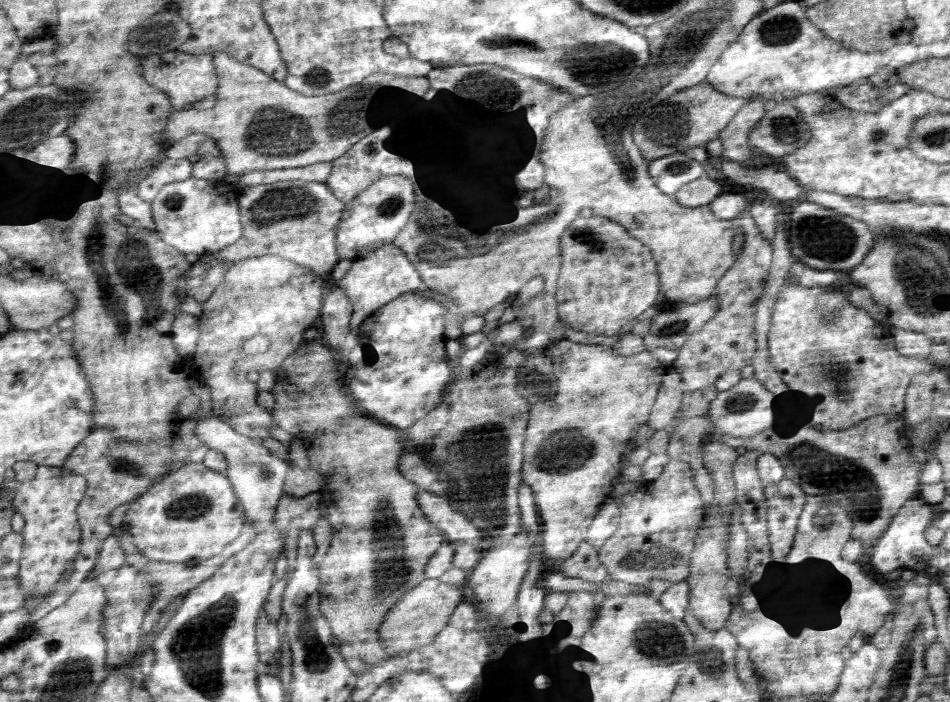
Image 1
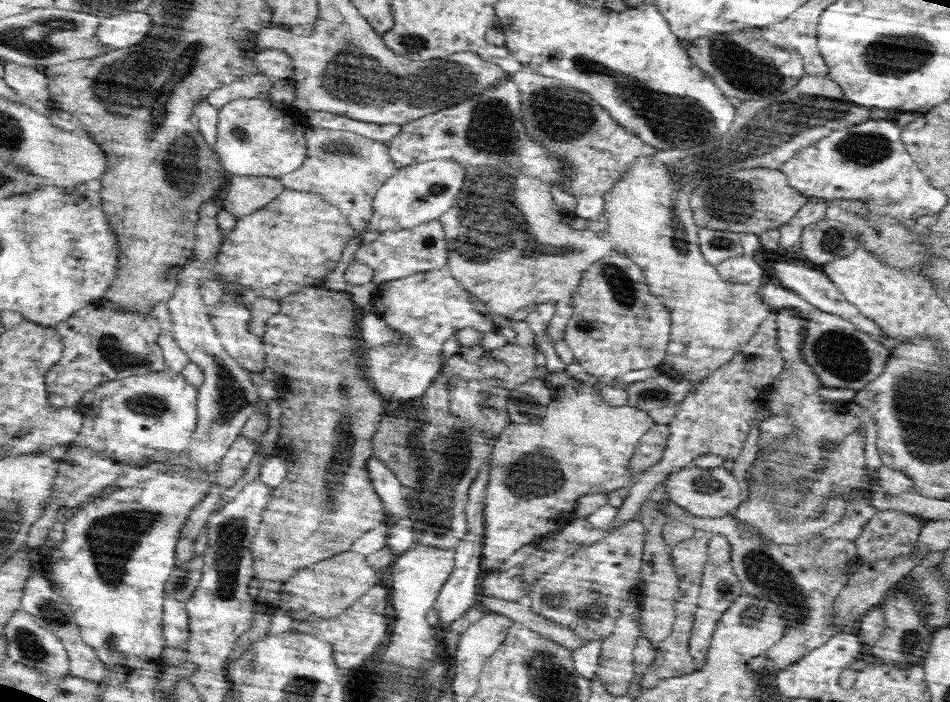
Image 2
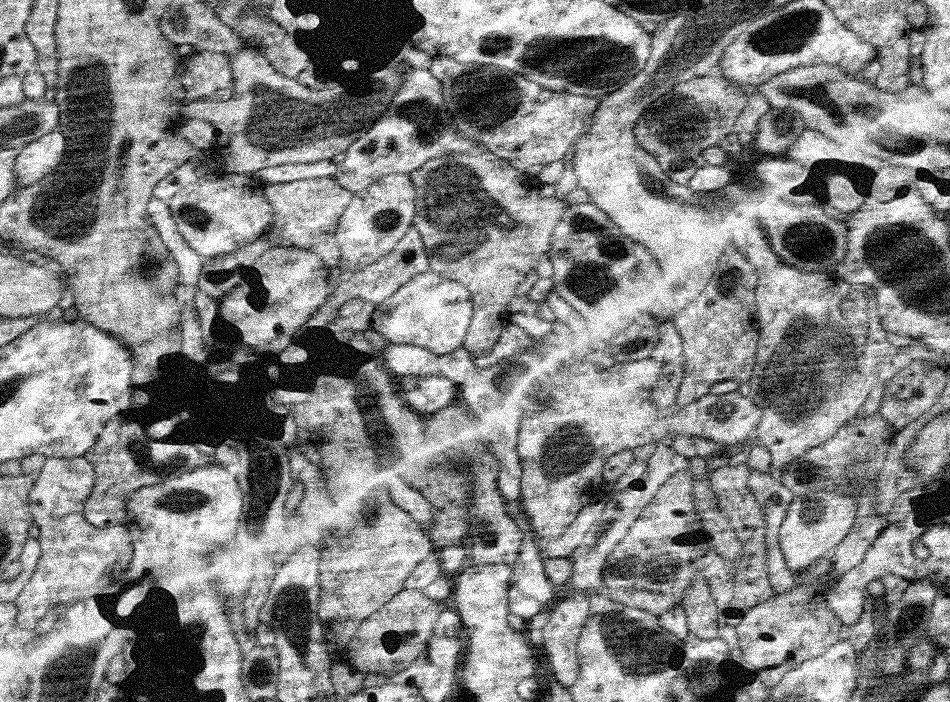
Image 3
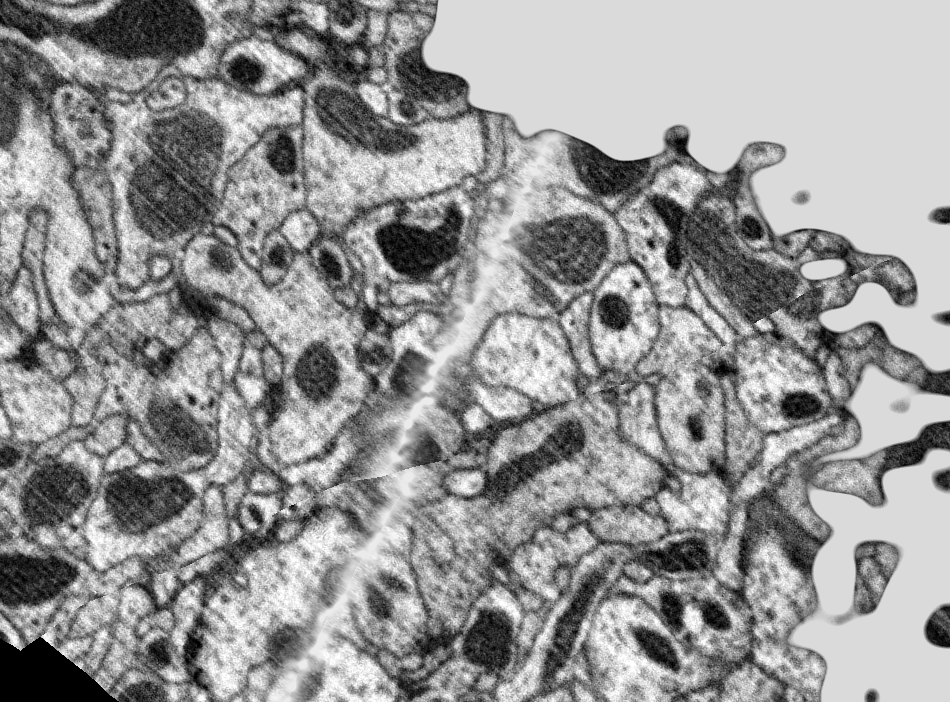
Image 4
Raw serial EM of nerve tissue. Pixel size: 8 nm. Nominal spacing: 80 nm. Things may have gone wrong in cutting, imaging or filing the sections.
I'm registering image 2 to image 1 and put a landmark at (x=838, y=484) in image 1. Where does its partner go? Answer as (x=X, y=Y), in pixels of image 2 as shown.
(x=776, y=594)

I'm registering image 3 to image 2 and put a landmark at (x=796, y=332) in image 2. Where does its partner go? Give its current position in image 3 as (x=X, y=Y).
(x=762, y=234)

